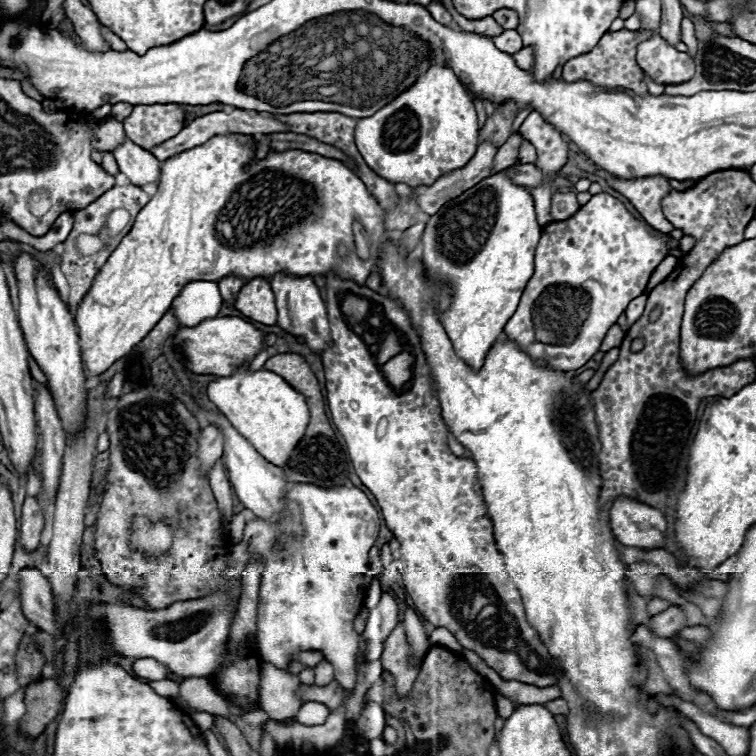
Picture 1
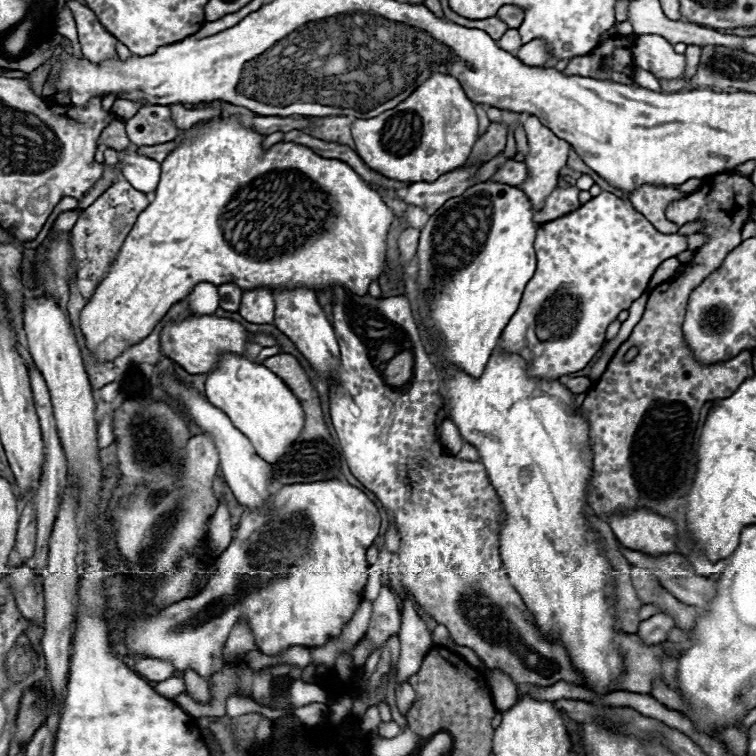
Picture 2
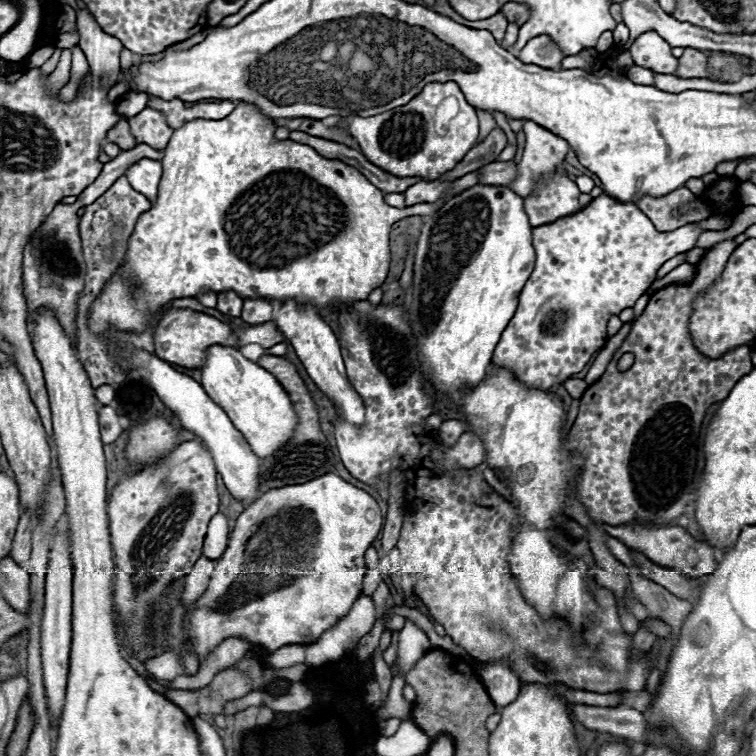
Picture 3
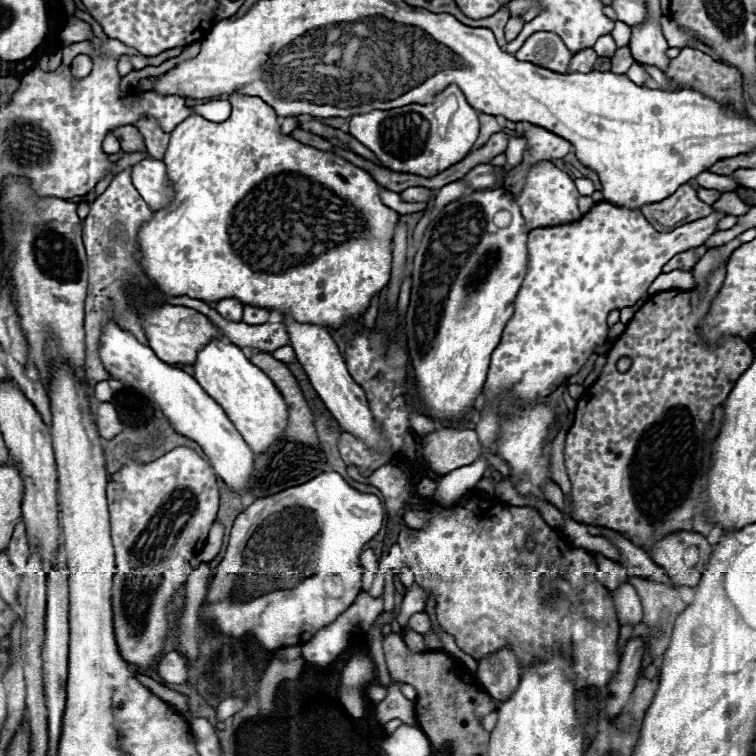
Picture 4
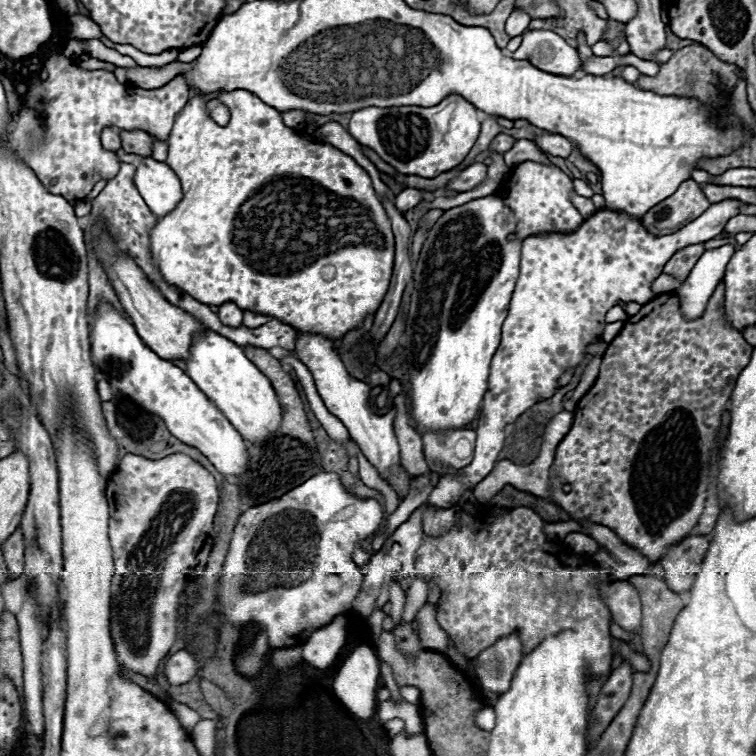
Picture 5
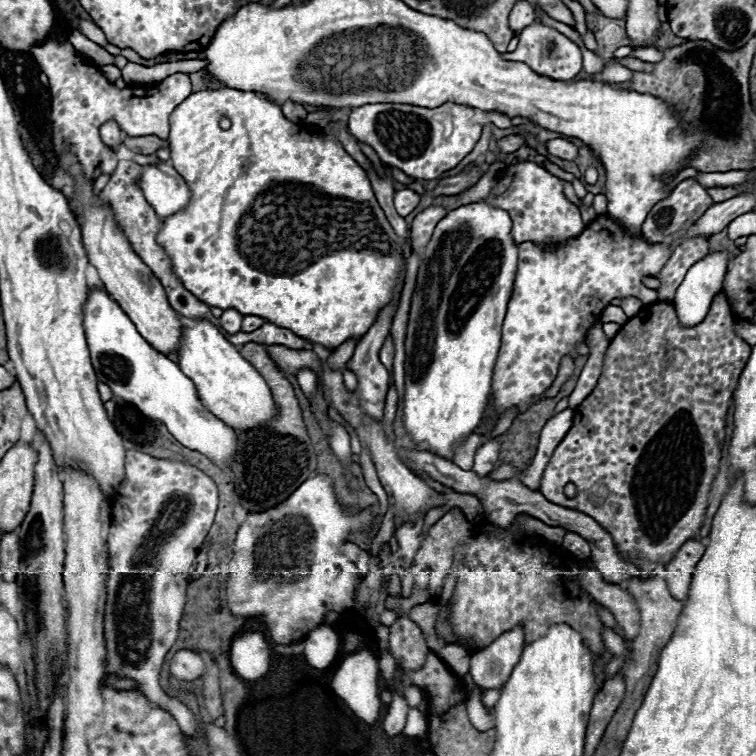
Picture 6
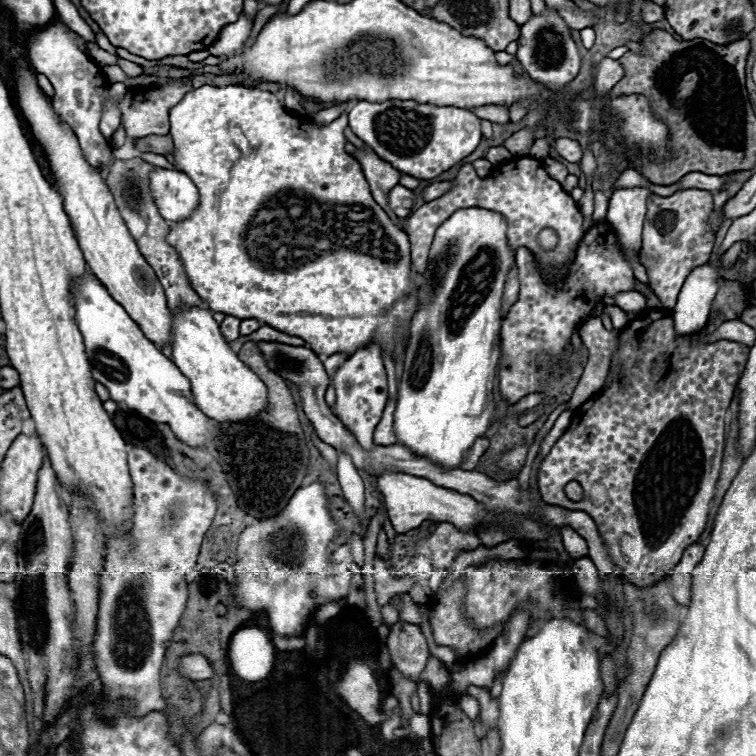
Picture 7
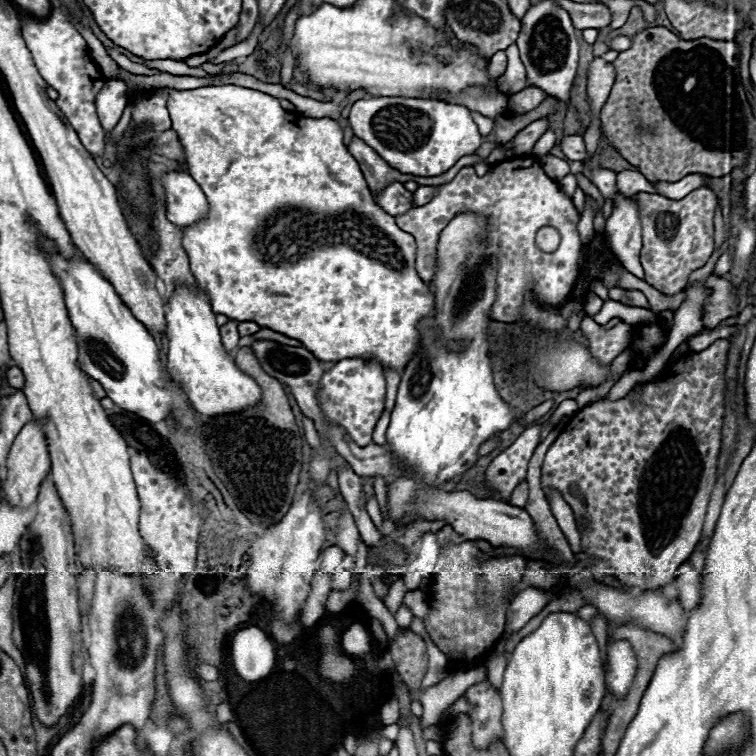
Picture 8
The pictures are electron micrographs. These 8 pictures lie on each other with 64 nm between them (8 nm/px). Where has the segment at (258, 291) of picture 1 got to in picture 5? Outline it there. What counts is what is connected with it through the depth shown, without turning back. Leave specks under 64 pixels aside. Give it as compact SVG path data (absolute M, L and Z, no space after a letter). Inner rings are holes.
M244 312L244 326L246 328L258 328L262 324L266 324L270 318L268 316L262 316L262 314L254 314L254 312Z

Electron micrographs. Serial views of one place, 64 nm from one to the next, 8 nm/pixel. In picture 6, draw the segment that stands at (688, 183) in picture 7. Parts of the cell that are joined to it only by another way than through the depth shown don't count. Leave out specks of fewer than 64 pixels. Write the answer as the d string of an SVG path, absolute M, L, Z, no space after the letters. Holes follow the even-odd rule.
M732 170L732 172L700 172L694 180L704 188L726 188L748 182L748 170Z

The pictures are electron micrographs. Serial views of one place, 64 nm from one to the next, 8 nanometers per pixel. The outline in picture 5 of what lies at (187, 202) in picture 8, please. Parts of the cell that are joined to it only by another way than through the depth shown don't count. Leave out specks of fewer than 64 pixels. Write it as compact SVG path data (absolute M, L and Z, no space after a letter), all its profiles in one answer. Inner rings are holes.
M144 158L138 164L134 184L156 216L166 216L184 198L182 184L174 170L166 162L154 158Z

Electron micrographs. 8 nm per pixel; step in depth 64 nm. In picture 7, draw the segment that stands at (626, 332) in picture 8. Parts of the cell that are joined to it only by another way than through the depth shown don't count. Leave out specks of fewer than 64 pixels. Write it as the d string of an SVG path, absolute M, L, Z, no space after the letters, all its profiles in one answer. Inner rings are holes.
M590 317L580 325L578 331L590 356L584 366L584 374L568 402L572 408L578 408L584 400L602 388L622 334L622 330L606 330L599 317Z

